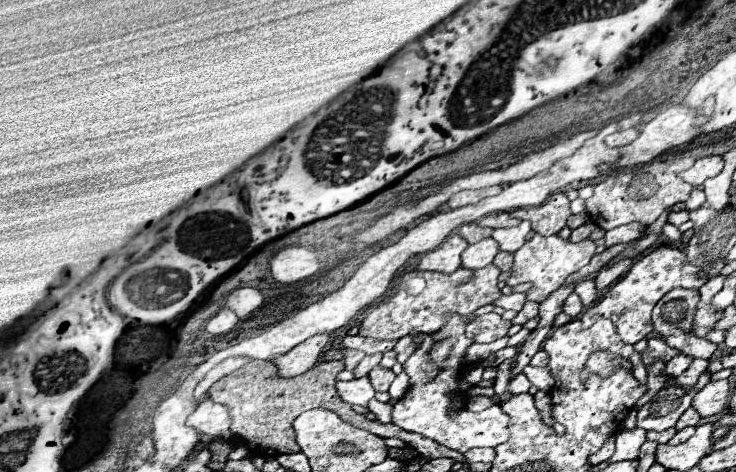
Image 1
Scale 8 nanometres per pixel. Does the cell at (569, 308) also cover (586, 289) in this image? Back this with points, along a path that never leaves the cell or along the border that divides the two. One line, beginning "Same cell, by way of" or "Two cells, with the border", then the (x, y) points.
Two cells, with the border (573, 292), (576, 292), (576, 294), (578, 294), (578, 296), (580, 297), (584, 310)

